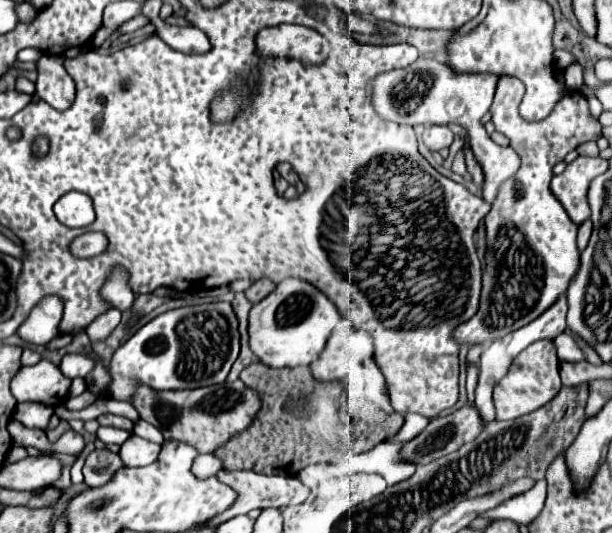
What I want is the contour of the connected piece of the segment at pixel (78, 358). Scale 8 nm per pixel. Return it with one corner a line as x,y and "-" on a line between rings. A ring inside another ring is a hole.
65,354
59,362
59,370
69,378
87,376
91,372
91,368
93,368
93,360
83,354

